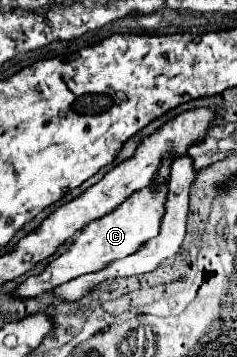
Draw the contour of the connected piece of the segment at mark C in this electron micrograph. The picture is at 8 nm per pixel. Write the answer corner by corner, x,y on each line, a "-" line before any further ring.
168,180
162,182
162,184
150,184
144,190
138,190
136,194
132,194
132,198
122,202
116,210
112,210
110,214
90,222
76,236
76,240
72,242
68,252
54,258
44,268
44,272
40,272
38,276
30,276
28,280
24,280
24,284
18,286
16,294
22,296
22,298
38,296
46,290
52,290
52,288
56,288
64,282
70,282
70,280
78,278
82,274
102,270
104,266
108,266
110,262
114,262
118,258
126,258
126,256
134,254
144,242
148,242
150,238
154,238
160,232
160,222
162,222
166,198
168,198

